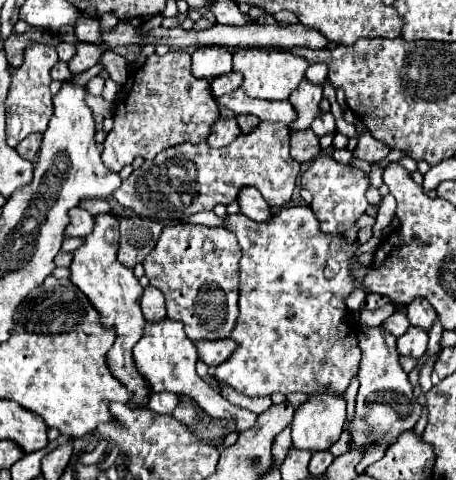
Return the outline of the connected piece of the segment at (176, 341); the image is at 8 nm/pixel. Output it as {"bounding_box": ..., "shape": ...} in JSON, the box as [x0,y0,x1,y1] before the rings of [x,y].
{"bounding_box":[133,317,257,433],"shape":[[[165,317],[157,323],[145,323],[143,337],[133,347],[133,359],[135,359],[135,365],[139,367],[139,373],[151,383],[153,391],[171,391],[171,393],[189,395],[209,415],[215,415],[217,419],[231,419],[239,433],[255,427],[255,423],[257,423],[255,413],[245,411],[241,407],[233,407],[219,393],[215,393],[209,385],[205,385],[205,381],[195,373],[197,351],[195,351],[193,341],[189,341],[189,337],[183,333],[183,323],[181,321],[173,321],[173,319]]]}

